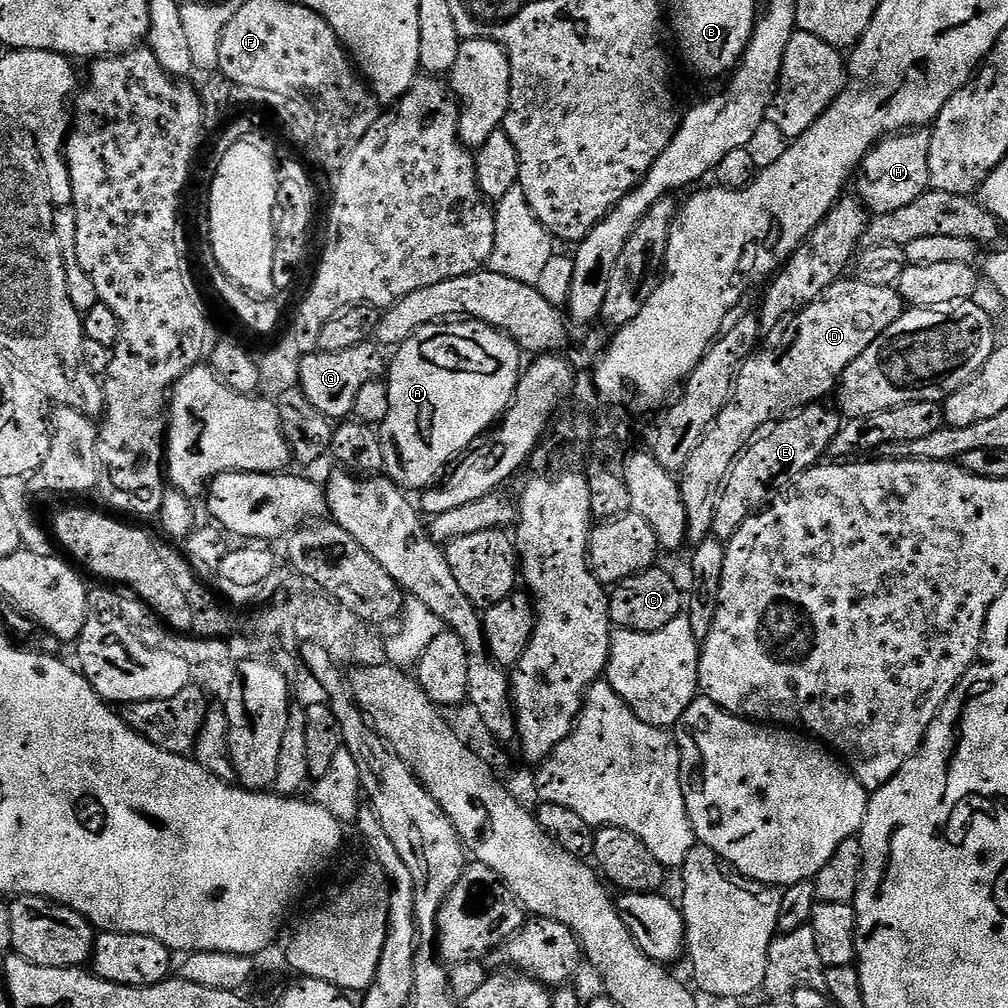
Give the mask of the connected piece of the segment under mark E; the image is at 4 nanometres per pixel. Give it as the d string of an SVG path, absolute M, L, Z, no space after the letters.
M820 402L809 404L783 417L744 449L730 470L728 481L724 483L718 506L714 510L712 536L715 539L725 542L732 540L738 526L742 526L746 518L755 516L803 472L815 468L818 462L828 456L828 447L840 430L842 416L835 407L832 409L823 408L824 406Z

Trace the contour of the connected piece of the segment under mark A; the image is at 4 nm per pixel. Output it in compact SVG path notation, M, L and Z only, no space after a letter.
M460 318L455 322L437 322L422 326L422 330L418 330L410 338L406 338L406 342L399 344L395 349L394 355L396 357L393 360L391 357L390 367L386 372L389 410L384 418L382 427L379 429L380 441L384 447L384 472L389 480L394 481L396 485L399 485L404 490L410 490L410 488L423 490L441 475L440 467L447 460L453 459L452 461L455 461L461 454L467 453L468 449L507 413L516 394L516 383L520 381L522 375L522 363L520 364L522 353L517 344L506 333L500 332L496 328L491 328L490 325L484 324L481 320Z

